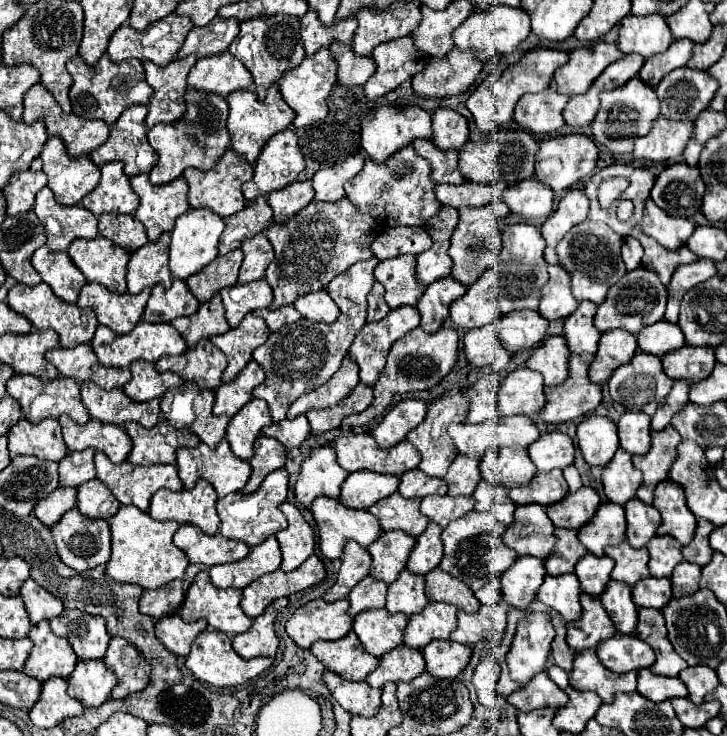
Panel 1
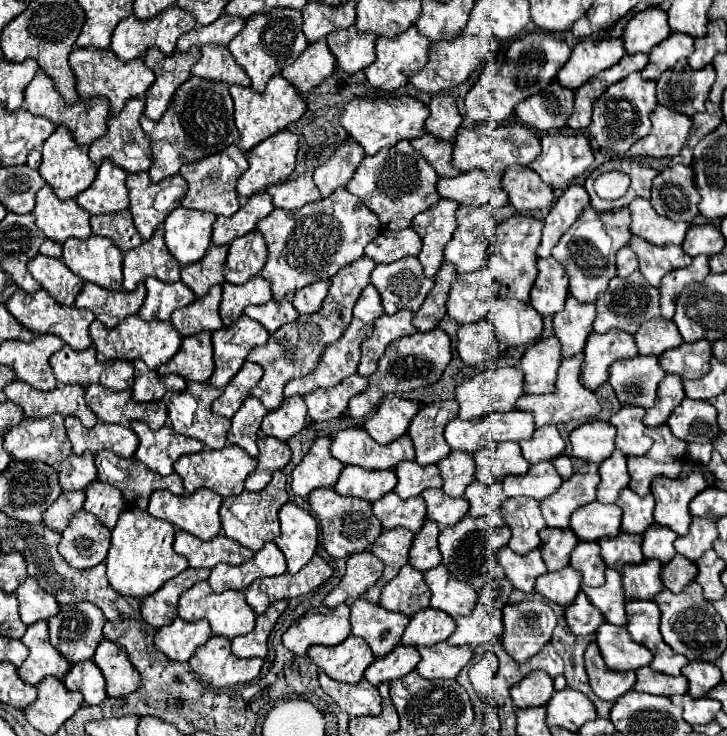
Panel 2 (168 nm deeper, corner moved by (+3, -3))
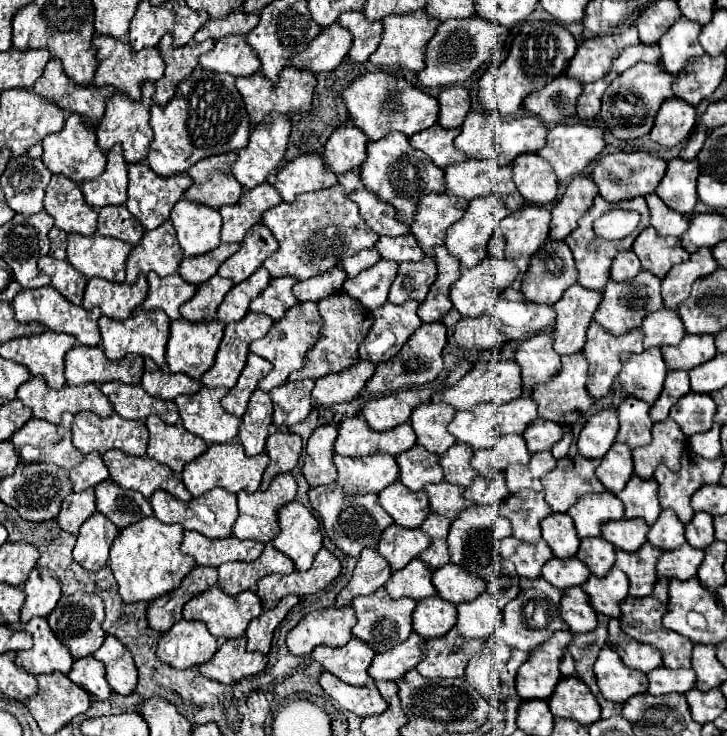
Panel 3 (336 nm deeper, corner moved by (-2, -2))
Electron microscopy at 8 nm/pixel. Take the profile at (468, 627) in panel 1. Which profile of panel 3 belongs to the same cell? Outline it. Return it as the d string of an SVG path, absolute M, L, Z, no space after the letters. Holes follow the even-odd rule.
M488 592L480 594L476 600L458 604L458 622L456 622L456 628L458 628L458 632L464 638L488 638L496 630L496 626L500 626L500 624L502 624L502 610L496 606L494 596L488 594Z

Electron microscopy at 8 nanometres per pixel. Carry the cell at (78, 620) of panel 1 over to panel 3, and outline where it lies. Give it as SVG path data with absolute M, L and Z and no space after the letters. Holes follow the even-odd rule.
M76 592L76 594L62 594L62 598L58 600L58 606L52 610L52 614L48 616L48 624L52 628L52 632L56 634L56 638L70 650L72 658L84 658L94 654L100 644L104 642L104 630L102 630L102 620L104 620L104 604L102 598L96 594L86 594L86 592Z

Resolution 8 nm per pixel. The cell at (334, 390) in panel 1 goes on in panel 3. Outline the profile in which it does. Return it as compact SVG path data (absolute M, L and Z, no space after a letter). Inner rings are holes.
M336 292L336 294L320 300L318 312L322 316L320 338L312 346L312 352L308 352L304 368L292 372L292 376L288 378L290 382L304 380L304 378L316 380L330 372L342 372L342 370L350 368L358 358L360 342L364 340L364 336L368 334L368 330L372 326L372 312L368 312L366 308L360 308L360 304L356 304L356 300L352 300L352 296L348 296L346 292Z

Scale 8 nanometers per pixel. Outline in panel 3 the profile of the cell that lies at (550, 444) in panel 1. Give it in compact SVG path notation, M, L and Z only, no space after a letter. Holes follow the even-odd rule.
M540 416L532 420L532 424L528 424L528 428L524 430L524 438L532 454L550 450L562 438L562 434L564 434L564 428L560 424L552 420L540 420Z

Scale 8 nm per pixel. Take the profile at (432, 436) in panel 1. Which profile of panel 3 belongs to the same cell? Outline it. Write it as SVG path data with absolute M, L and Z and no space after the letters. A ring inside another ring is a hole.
M428 402L416 406L410 416L410 424L418 436L418 444L432 454L444 454L446 448L456 442L452 434L446 432L446 426L452 422L454 412L456 410L444 402Z

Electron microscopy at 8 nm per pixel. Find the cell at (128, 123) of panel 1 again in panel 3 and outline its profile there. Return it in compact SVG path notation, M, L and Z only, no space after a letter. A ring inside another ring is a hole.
M144 82L142 84L142 98L140 100L132 100L132 98L124 96L122 92L116 92L112 98L108 98L106 114L104 114L102 122L96 128L98 144L100 144L102 150L110 150L114 144L122 144L124 160L128 164L136 164L136 162L144 162L146 160L146 154L150 152L152 136L154 136L152 126L150 126L152 94L154 94L154 84L152 82Z

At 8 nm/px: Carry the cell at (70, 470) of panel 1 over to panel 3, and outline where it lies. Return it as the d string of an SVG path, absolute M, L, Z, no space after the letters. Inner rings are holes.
M98 452L88 454L82 464L78 464L76 468L70 470L70 480L74 484L74 492L82 492L82 490L96 486L108 478L110 478L108 468L102 462L102 456Z

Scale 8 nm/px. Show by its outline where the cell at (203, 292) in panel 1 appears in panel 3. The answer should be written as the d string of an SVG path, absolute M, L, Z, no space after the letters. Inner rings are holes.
M220 244L216 250L204 254L204 256L188 256L180 262L180 268L178 268L178 274L190 282L190 284L204 284L206 280L210 280L218 266L230 258L234 252L238 250L238 244Z

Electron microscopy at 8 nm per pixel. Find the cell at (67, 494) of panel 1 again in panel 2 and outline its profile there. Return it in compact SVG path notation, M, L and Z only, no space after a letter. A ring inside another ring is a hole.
M63 491L61 497L53 505L49 505L47 511L43 513L43 523L49 529L61 533L67 527L73 513L83 507L83 501L85 501L83 491Z

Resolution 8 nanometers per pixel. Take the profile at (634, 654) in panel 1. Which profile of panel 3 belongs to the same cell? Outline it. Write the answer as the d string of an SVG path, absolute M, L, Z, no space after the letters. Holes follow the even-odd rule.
M610 618L610 624L608 624L608 646L614 652L618 652L618 656L628 668L648 674L650 670L662 666L660 650L652 648L650 644L640 644L632 640L628 634L622 632L616 618Z

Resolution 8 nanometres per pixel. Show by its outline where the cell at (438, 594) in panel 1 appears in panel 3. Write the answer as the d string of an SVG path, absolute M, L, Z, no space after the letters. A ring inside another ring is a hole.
M446 564L434 570L432 584L436 586L438 594L454 604L474 600L486 590L486 580L480 576L472 576L458 564Z

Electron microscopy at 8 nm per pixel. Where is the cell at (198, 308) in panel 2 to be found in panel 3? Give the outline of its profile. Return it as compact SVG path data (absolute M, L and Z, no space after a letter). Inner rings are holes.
M212 276L206 284L198 286L198 292L194 294L192 300L188 300L182 308L180 314L182 318L190 320L190 322L204 322L204 320L214 320L216 318L216 310L220 306L220 302L224 300L226 292L234 286L232 280L222 278L222 276Z

